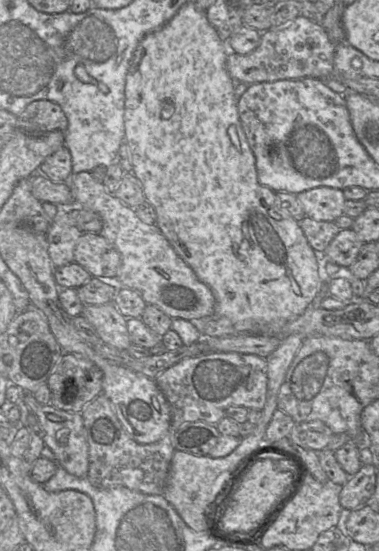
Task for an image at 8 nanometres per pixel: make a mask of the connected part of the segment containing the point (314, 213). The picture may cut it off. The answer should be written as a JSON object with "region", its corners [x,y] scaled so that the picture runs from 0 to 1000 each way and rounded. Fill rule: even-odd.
{"region":[[[847,338],[776,354],[807,392],[831,401],[884,401],[908,388],[913,361],[900,343]]]}

